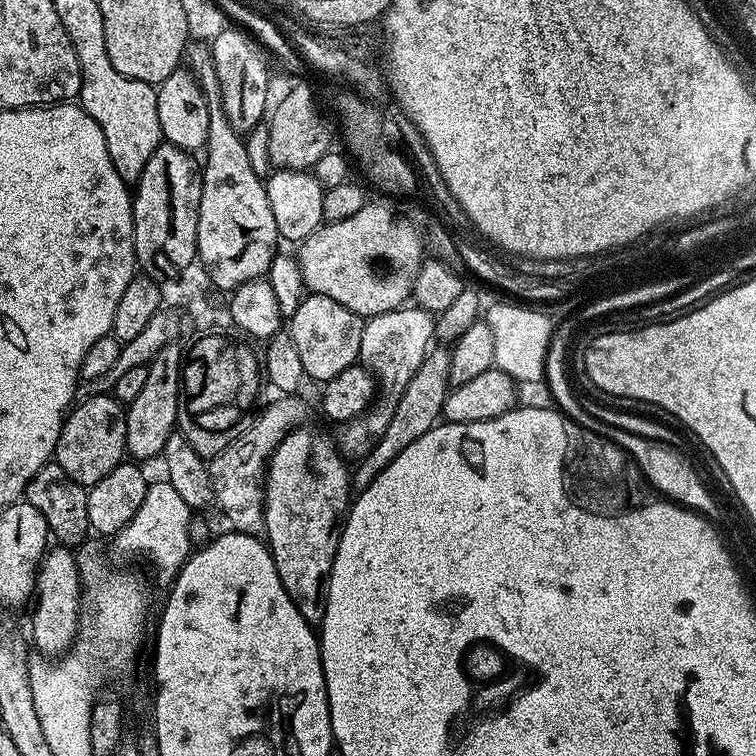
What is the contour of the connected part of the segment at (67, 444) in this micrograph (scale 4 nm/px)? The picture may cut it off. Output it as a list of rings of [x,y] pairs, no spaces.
[[[115,395],[92,396],[88,400],[79,401],[67,413],[56,443],[54,463],[62,466],[62,470],[66,470],[66,474],[70,474],[70,478],[74,478],[74,482],[78,482],[83,488],[93,488],[98,482],[102,482],[102,478],[106,478],[106,474],[110,474],[110,470],[114,470],[114,466],[125,459],[128,451],[127,417],[125,405]]]

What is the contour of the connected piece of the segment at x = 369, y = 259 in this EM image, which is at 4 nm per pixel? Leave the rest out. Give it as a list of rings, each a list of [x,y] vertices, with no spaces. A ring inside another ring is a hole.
[[[369,199],[350,218],[321,224],[314,234],[298,244],[305,289],[334,298],[338,306],[346,306],[346,310],[365,318],[405,307],[426,259],[426,237],[420,233],[419,226],[400,212],[395,199],[383,199]]]

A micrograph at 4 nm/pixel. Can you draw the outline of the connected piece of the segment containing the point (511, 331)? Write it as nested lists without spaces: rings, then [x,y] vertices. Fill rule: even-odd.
[[[512,302],[514,304],[492,304],[486,313],[486,319],[490,330],[494,333],[494,358],[495,367],[500,368],[517,382],[539,381],[545,379],[545,364],[547,362],[548,348],[551,346],[551,338],[554,329],[554,320],[551,320],[544,312],[539,312],[539,307],[529,306],[524,302]]]

